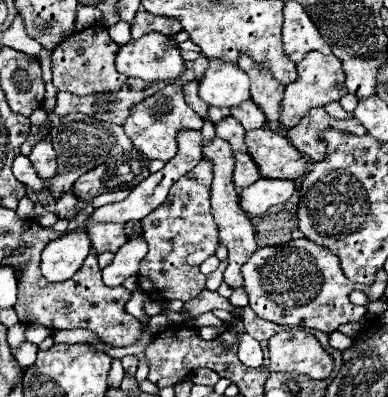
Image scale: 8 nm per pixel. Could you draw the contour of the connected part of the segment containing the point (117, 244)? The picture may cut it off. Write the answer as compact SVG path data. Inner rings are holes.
M89 222L85 226L85 232L91 238L91 246L95 248L97 254L103 252L117 252L127 240L127 232L125 232L125 224L121 222Z

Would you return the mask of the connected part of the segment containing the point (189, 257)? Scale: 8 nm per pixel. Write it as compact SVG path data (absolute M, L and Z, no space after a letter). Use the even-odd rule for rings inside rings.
M201 160L191 172L177 180L167 196L167 200L155 208L143 224L143 236L149 244L149 252L145 260L141 260L139 268L139 286L153 300L193 300L205 290L205 276L199 272L199 266L205 258L215 254L219 238L217 224L211 214L209 204L209 188L213 180L213 168L209 168L207 160Z

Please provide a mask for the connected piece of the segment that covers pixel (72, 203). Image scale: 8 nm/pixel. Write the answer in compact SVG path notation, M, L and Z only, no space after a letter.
M67 192L65 196L61 196L61 200L55 202L55 210L59 214L59 218L67 218L73 220L77 216L77 198L73 196L73 192Z

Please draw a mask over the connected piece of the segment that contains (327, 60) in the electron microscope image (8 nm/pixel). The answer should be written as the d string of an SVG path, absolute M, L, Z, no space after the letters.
M309 52L301 62L297 62L297 80L293 84L287 84L285 96L281 100L281 116L279 116L279 126L281 130L293 128L311 108L325 106L331 100L339 100L341 96L347 94L345 88L345 74L341 72L341 62L329 54L319 54L319 52Z

